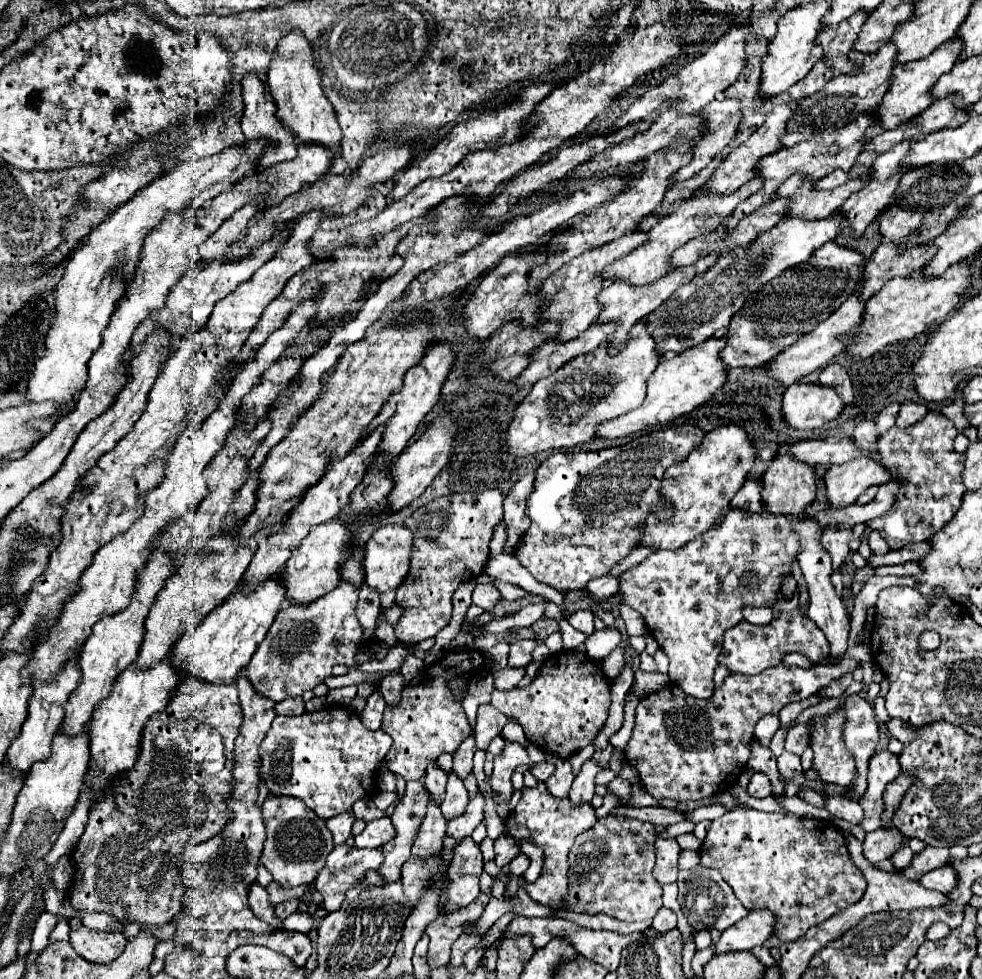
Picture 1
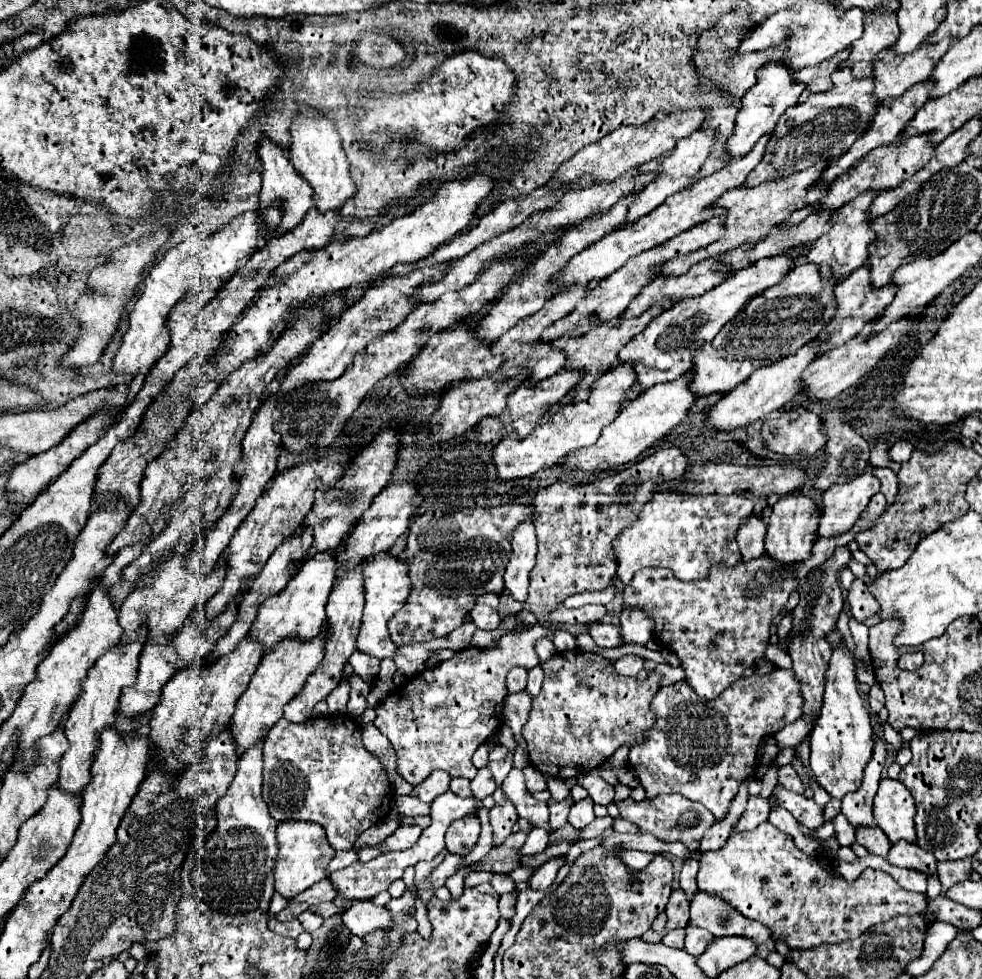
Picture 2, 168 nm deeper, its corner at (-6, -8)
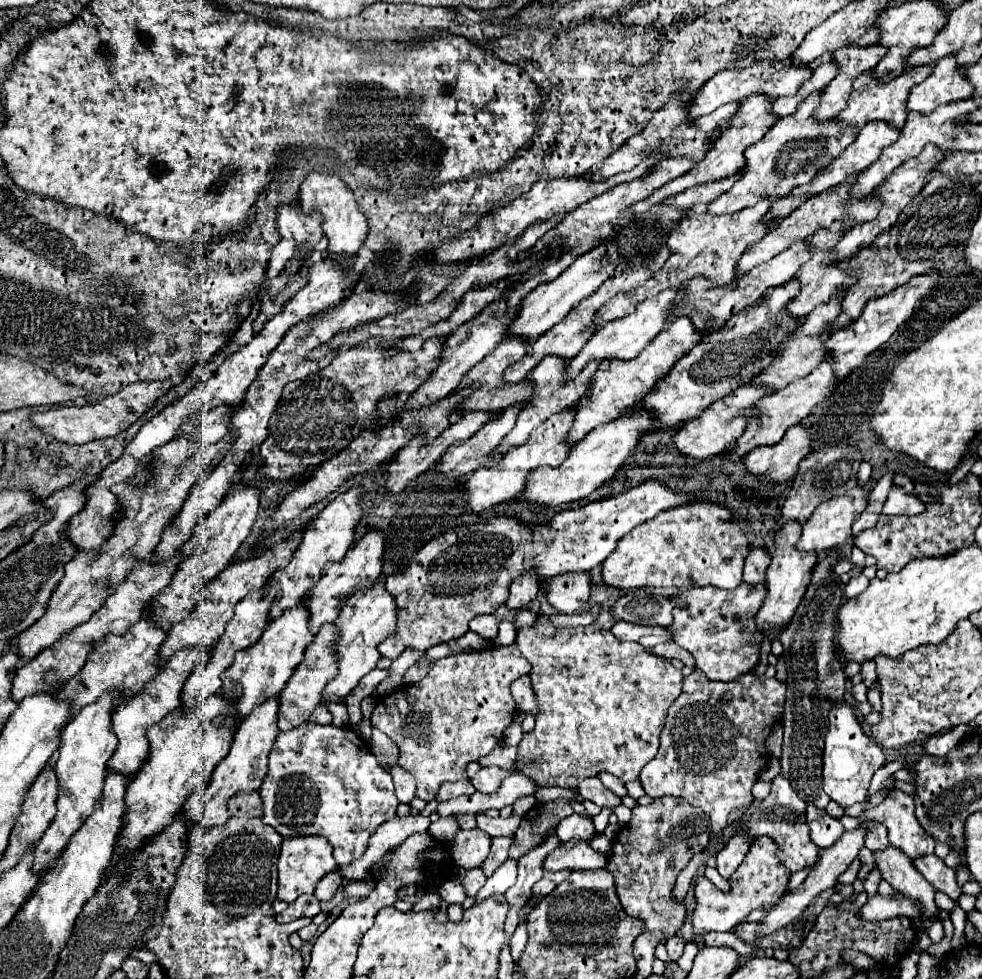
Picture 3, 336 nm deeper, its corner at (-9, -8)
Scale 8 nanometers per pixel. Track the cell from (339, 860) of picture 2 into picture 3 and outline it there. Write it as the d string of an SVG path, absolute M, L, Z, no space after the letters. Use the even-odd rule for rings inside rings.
M335 871L335 873L329 873L327 877L323 877L323 879L319 881L319 885L317 885L317 889L315 889L315 897L317 897L319 901L329 901L329 899L333 899L333 895L335 895L337 889L341 887L341 883L343 883L343 879L339 877L337 871Z

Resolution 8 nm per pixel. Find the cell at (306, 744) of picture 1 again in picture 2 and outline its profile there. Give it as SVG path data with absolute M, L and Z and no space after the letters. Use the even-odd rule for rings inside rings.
M350 715L318 717L310 723L290 723L280 719L264 741L264 801L276 821L314 821L326 831L328 843L340 849L352 849L356 837L388 815L392 803L392 787L380 757L372 755L362 743L362 729Z

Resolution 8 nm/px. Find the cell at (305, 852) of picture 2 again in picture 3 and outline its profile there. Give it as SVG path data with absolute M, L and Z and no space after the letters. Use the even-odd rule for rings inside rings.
M291 837L291 841L283 841L279 855L279 893L277 899L293 903L303 893L313 893L319 879L327 873L335 871L335 859L331 855L331 843L323 837Z

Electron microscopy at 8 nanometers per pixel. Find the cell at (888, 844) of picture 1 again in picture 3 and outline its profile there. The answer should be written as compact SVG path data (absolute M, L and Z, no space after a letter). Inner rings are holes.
M927 855L927 857L919 857L919 861L913 861L915 867L919 869L919 873L941 893L949 895L953 901L957 901L961 897L961 887L957 885L957 873L955 869L947 867L937 855Z

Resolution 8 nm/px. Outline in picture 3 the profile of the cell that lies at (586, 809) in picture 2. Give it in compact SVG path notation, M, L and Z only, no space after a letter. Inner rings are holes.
M573 813L571 817L563 819L563 821L557 825L555 835L561 839L561 843L567 843L567 841L571 841L571 839L589 841L589 839L595 835L593 821L591 821L591 817L583 817L583 815Z

